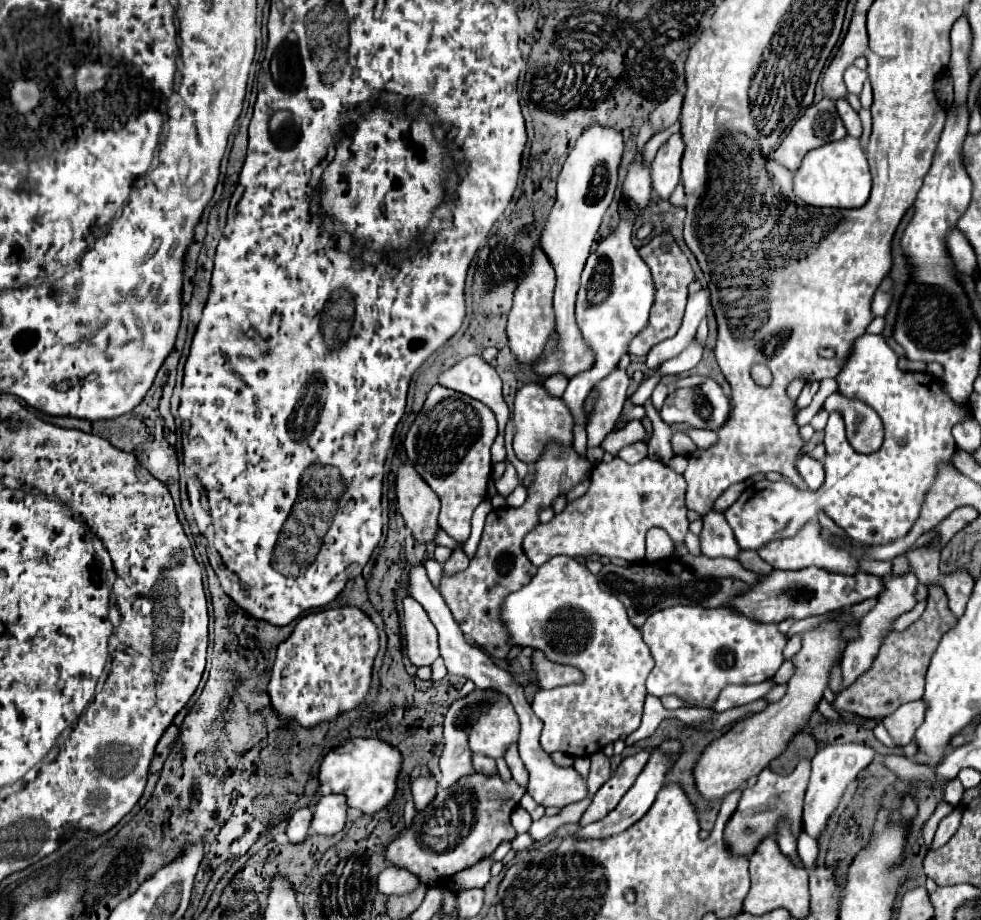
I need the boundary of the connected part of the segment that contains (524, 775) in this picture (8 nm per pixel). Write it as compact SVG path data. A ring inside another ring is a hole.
M513 743L513 747L509 747L509 751L505 753L505 761L509 765L509 771L511 771L513 779L519 785L527 785L529 783L529 773L525 771L525 765L521 763L521 757L517 753L517 743Z

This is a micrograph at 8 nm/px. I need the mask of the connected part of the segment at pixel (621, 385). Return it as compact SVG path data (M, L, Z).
M619 367L601 379L601 383L593 385L597 391L597 401L587 421L587 447L599 447L605 435L615 429L627 399L627 387L629 377Z

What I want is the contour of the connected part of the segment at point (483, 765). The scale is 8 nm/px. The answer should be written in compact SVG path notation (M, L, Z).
M473 755L473 769L483 775L493 775L497 771L495 761L489 757L481 757L481 755Z

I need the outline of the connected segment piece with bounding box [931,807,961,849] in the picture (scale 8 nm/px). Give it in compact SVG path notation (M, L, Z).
M955 807L947 817L941 819L931 849L939 849L939 847L943 847L943 845L945 845L945 843L955 835L955 831L959 829L959 823L961 823L961 809Z

